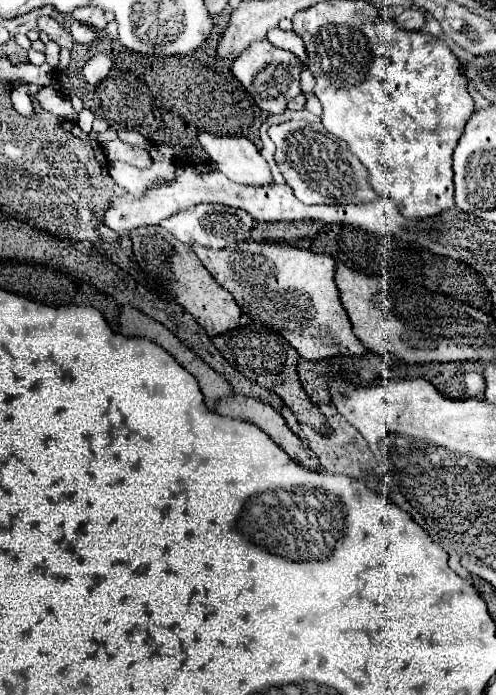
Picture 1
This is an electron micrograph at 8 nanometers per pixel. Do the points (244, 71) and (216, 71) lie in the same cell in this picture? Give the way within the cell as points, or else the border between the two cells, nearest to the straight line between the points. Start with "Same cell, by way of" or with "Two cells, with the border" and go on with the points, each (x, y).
Two cells, with the border (232, 61), (232, 66), (230, 67), (232, 75), (253, 97), (257, 106), (272, 115)

